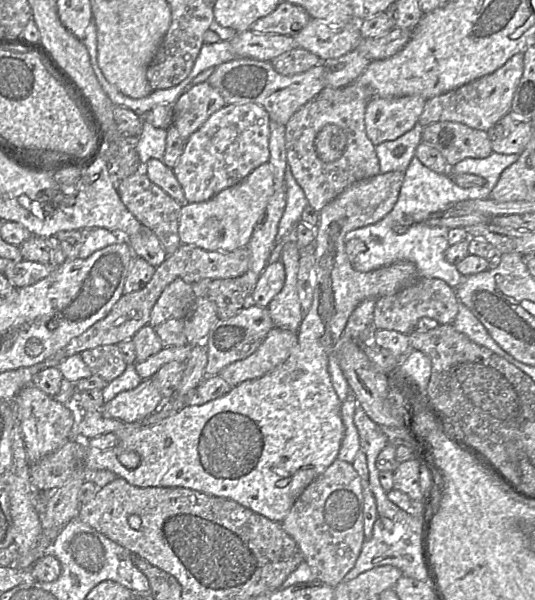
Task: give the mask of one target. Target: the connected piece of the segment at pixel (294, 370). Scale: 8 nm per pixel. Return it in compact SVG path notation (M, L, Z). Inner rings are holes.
M392 171L384 174L379 173L373 177L359 180L344 189L319 212L319 222L316 227L316 236L312 251L314 255L314 289L312 303L297 330L297 343L289 357L281 365L260 378L247 380L237 386L232 386L231 390L227 394L212 401L207 403L198 403L196 401L187 403L178 412L156 424L127 423L117 419L105 418L101 411L81 411L80 409L77 409L78 416L76 416L76 435L69 439L59 449L46 455L29 467L30 482L34 489L38 492L52 492L56 490L71 478L79 465L83 464L89 474L93 474L99 470L109 470L116 474L117 477L126 480L129 484L140 488L183 487L212 496L228 498L268 518L269 520L281 523L288 515L294 502L301 495L304 489L319 475L321 475L336 459L338 459L338 453L344 437L344 425L341 418L341 406L343 401L339 399L333 387L332 380L328 372L328 356L332 351L336 352L336 343L343 333L349 316L362 301L393 295L419 279L416 265L409 261L396 262L366 273L356 271L353 269L345 252L346 234L352 230L375 224L384 218L396 204L403 180L404 173L399 171ZM107 433L114 433L119 439L119 443L114 448L100 450L93 449L88 446L88 441L90 439ZM127 451L136 452L140 456L140 463L135 469L129 469L119 461L119 455Z

